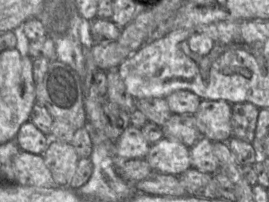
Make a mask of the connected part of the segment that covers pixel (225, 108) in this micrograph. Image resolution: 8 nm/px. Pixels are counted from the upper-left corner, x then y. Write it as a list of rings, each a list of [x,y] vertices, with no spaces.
[[[201,100],[196,113],[202,137],[212,142],[227,142],[232,137],[232,105],[225,100]]]

